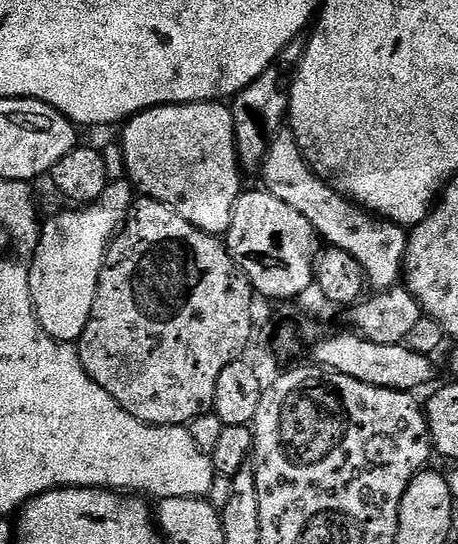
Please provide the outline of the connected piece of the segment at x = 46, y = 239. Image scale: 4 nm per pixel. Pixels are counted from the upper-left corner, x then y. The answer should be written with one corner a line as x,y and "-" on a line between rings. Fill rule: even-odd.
111,180
104,195
85,207
70,207
67,213
45,218
33,246
34,258
28,261
30,294
40,327
52,339
77,343
92,315
98,280
106,259
106,249
90,249
90,241
109,243
126,224
126,217
136,200
136,190
129,180

